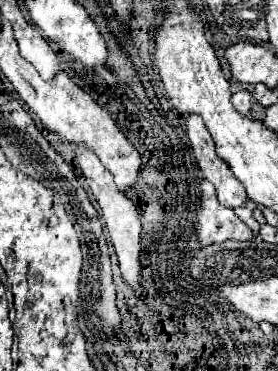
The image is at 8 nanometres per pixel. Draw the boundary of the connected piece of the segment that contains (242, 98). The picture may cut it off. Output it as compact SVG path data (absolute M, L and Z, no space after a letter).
M238 91L232 95L232 105L240 115L250 115L252 109L252 95L248 91Z

